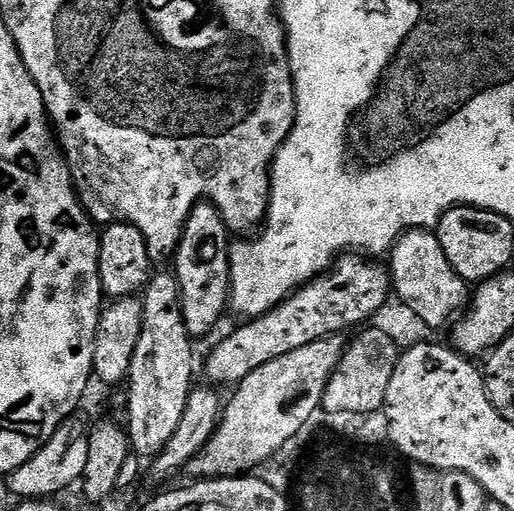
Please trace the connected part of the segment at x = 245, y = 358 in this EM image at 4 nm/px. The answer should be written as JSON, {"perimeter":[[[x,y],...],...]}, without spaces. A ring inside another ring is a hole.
{"perimeter":[[[343,254],[336,259],[333,267],[316,276],[298,292],[291,293],[278,308],[266,315],[252,319],[244,328],[227,336],[207,356],[207,376],[215,384],[239,385],[253,370],[265,366],[265,362],[273,362],[273,358],[281,358],[281,354],[289,354],[293,350],[301,350],[301,346],[309,346],[309,342],[317,342],[326,336],[338,336],[346,333],[346,328],[355,328],[363,324],[374,312],[383,308],[383,303],[393,292],[393,281],[390,271],[383,268],[374,259],[363,254]]]}

